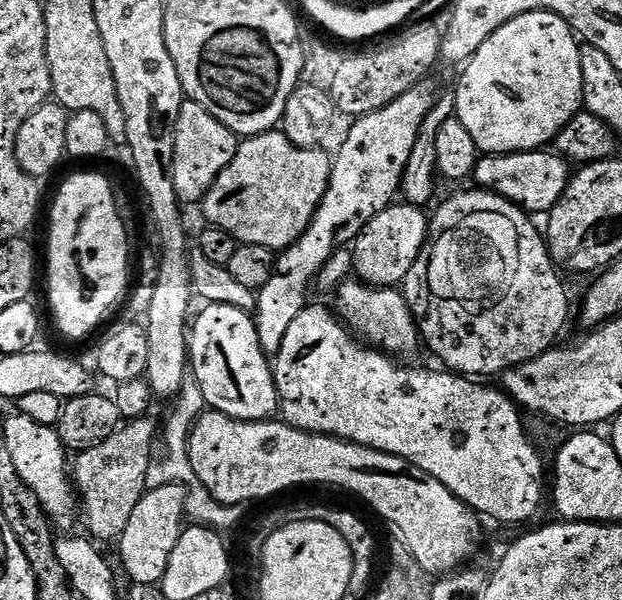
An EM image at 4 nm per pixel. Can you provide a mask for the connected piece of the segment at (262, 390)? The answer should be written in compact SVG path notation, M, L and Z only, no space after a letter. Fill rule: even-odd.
M206 304L190 326L189 357L206 406L237 421L272 420L280 412L272 362L259 343L252 314L229 304Z

